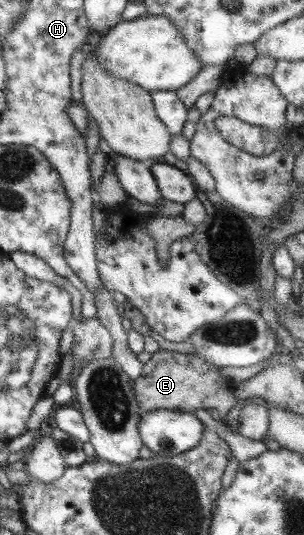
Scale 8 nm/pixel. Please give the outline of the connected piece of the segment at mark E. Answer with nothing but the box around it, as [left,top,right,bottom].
[132,348,242,420]

